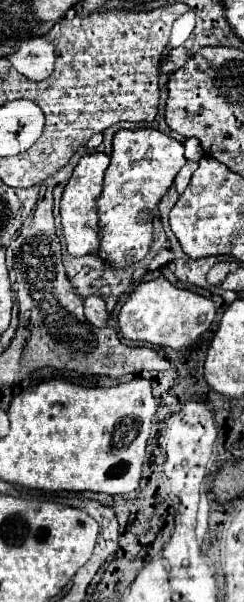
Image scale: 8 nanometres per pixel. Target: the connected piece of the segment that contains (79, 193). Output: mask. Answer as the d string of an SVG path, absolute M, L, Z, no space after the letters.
M100 151L82 155L82 159L78 161L78 165L62 193L62 201L60 201L62 233L64 233L70 255L88 255L88 253L96 253L96 249L98 249L98 227L96 227L98 217L96 217L94 199L102 191L102 177L104 177L108 163L110 163L108 155L104 155Z

